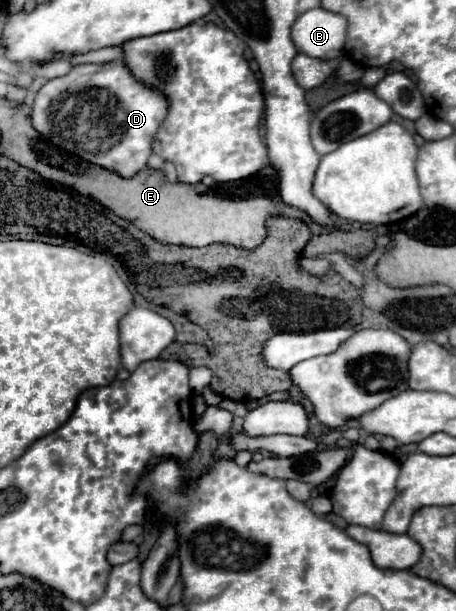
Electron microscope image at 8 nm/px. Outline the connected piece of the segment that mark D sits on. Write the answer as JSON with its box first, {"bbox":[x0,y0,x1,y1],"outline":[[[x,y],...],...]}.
{"bbox":[32,61,166,177],"outline":[[[120,61],[100,65],[78,65],[68,75],[48,81],[36,95],[32,107],[32,123],[38,133],[50,139],[54,145],[78,155],[94,165],[118,171],[122,177],[136,175],[146,167],[152,153],[150,141],[166,117],[166,99],[152,87],[140,85]]]}

